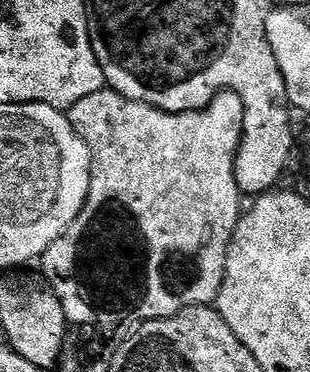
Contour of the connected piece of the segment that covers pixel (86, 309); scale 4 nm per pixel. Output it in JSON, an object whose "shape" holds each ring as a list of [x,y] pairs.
{"shape":[[[105,88],[94,92],[94,96],[86,96],[86,100],[78,100],[78,104],[74,104],[70,109],[66,111],[70,124],[78,132],[78,136],[87,144],[92,153],[92,179],[90,180],[90,192],[86,196],[86,204],[82,208],[82,212],[74,220],[74,224],[70,224],[70,228],[64,235],[58,240],[54,240],[54,244],[50,244],[50,248],[46,248],[46,252],[42,256],[42,263],[44,262],[44,271],[42,271],[42,277],[45,282],[51,286],[52,290],[58,296],[59,302],[64,309],[64,315],[69,320],[69,323],[73,327],[80,326],[80,330],[88,338],[93,338],[96,341],[96,346],[100,350],[108,350],[107,352],[115,351],[117,345],[124,342],[124,339],[129,334],[133,333],[139,327],[141,322],[154,322],[157,320],[163,320],[169,318],[172,315],[176,315],[178,312],[190,308],[192,306],[204,306],[211,305],[217,301],[221,290],[222,280],[225,278],[225,264],[226,256],[228,255],[229,244],[232,243],[233,233],[237,228],[237,224],[242,217],[242,209],[240,210],[240,201],[242,201],[242,195],[240,189],[237,186],[235,158],[237,148],[240,146],[241,132],[245,126],[245,105],[242,104],[242,98],[234,93],[232,90],[223,90],[216,94],[214,100],[210,104],[201,110],[191,110],[188,113],[166,113],[164,110],[155,109],[153,106],[147,106],[141,102],[135,102],[130,100],[126,96],[122,96],[118,91],[111,88]]]}

